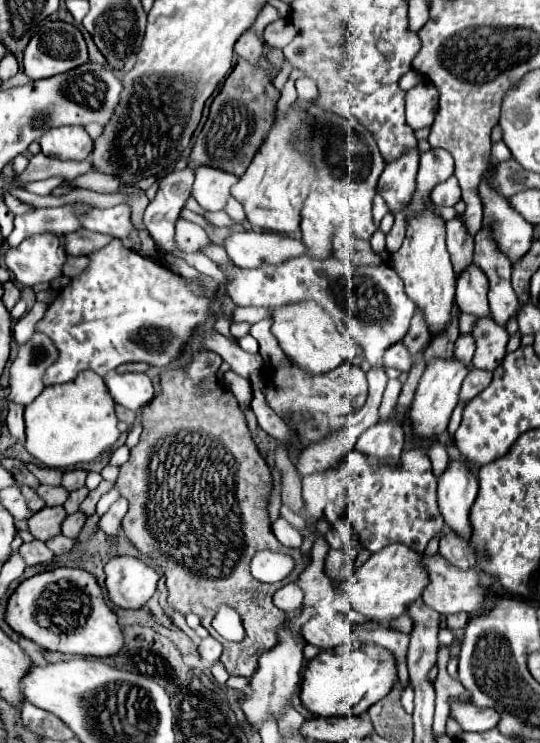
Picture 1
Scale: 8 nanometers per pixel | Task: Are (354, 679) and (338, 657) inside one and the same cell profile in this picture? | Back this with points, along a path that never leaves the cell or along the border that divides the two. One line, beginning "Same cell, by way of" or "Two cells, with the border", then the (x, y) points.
Same cell, by way of (334, 672)

